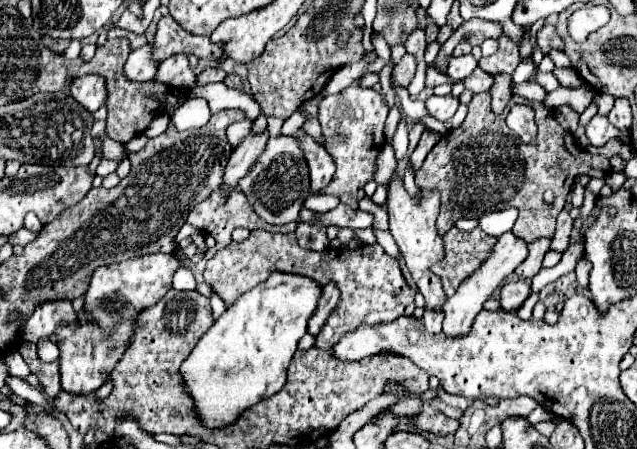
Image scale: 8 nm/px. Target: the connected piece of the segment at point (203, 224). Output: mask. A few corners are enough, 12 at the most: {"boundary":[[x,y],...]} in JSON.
{"boundary":[[216,190],[188,224],[230,244],[234,228],[274,230],[240,190]]}

